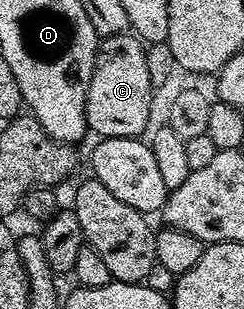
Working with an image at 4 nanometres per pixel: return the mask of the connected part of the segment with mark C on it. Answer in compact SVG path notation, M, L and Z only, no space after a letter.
M123 33L108 38L101 38L96 48L96 60L94 61L94 69L90 72L86 79L86 90L84 96L86 97L86 121L88 122L88 131L94 133L97 131L97 136L109 139L110 137L130 137L131 139L143 136L149 130L148 127L148 114L152 111L152 94L154 88L150 81L150 72L146 69L146 53L144 52L145 44L137 39L131 33Z

